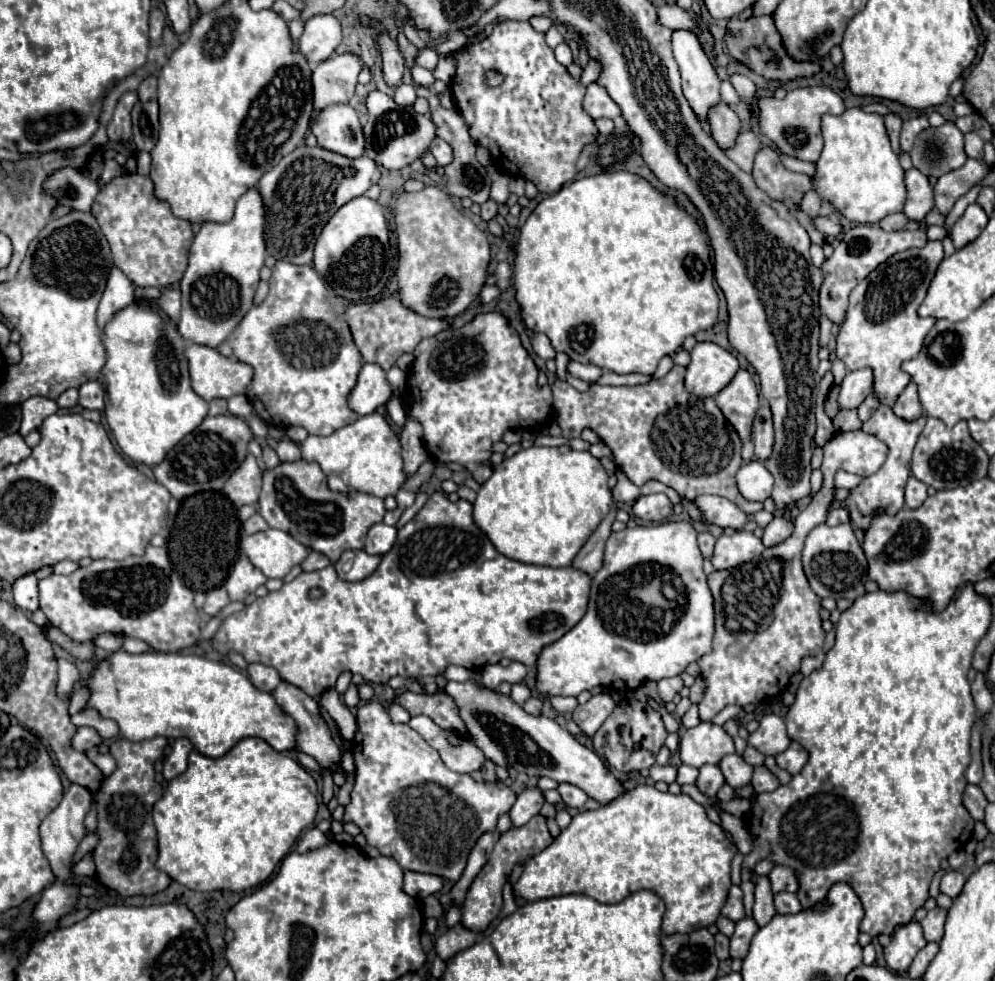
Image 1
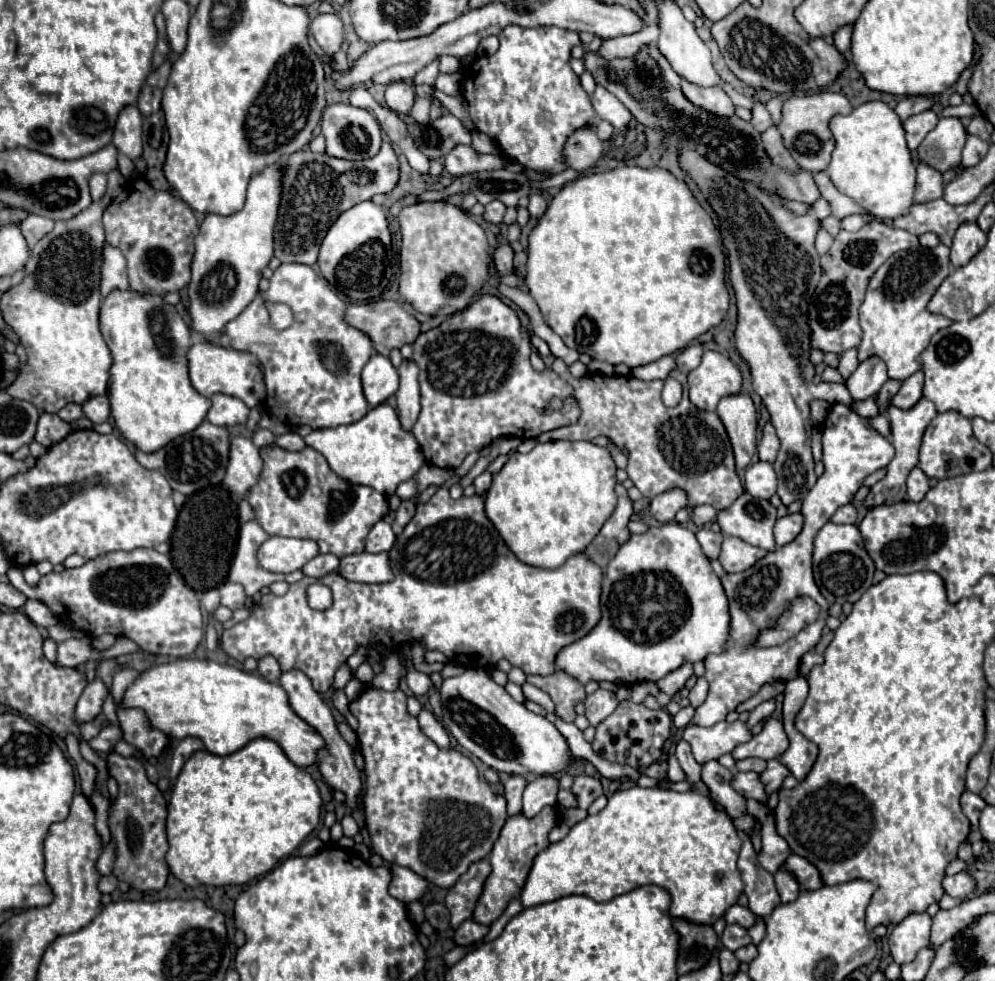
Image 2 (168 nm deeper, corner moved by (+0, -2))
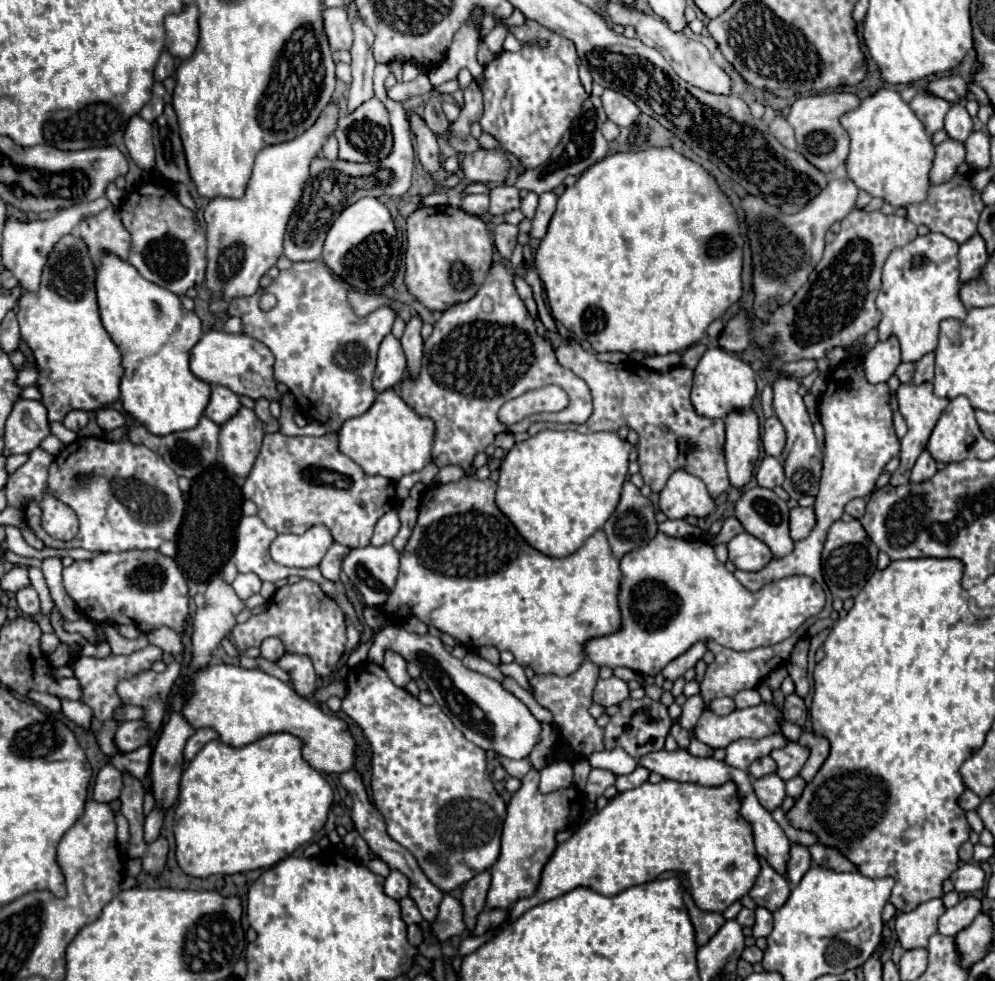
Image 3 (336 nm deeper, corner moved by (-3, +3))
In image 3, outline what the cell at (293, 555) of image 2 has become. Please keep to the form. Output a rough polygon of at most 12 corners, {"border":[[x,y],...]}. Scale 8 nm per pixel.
{"border":[[322,524],[278,534],[270,546],[282,566],[312,568],[334,538]]}

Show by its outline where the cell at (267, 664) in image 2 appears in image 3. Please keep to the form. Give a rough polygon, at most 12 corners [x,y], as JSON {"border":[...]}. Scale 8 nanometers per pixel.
{"border":[[276,636],[260,644],[266,660],[276,660],[286,652]]}

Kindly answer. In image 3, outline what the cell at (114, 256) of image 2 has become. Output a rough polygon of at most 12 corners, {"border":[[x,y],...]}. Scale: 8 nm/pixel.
{"border":[[116,206],[88,216],[72,236],[94,264],[104,250],[128,258],[130,232]]}

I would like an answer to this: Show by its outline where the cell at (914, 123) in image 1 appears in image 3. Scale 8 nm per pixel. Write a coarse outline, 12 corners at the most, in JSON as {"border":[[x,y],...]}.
{"border":[[924,88],[912,98],[912,110],[930,134],[944,128],[950,102]]}

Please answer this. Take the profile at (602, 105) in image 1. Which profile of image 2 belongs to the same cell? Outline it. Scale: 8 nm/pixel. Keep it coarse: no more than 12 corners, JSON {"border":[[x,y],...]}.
{"border":[[597,85],[591,103],[597,117],[615,129],[631,121],[629,109]]}

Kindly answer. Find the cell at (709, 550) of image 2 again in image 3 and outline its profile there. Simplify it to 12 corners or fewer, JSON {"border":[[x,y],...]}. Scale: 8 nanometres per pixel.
{"border":[[736,516],[724,520],[722,532],[714,538],[714,546],[730,542],[744,532]]}

